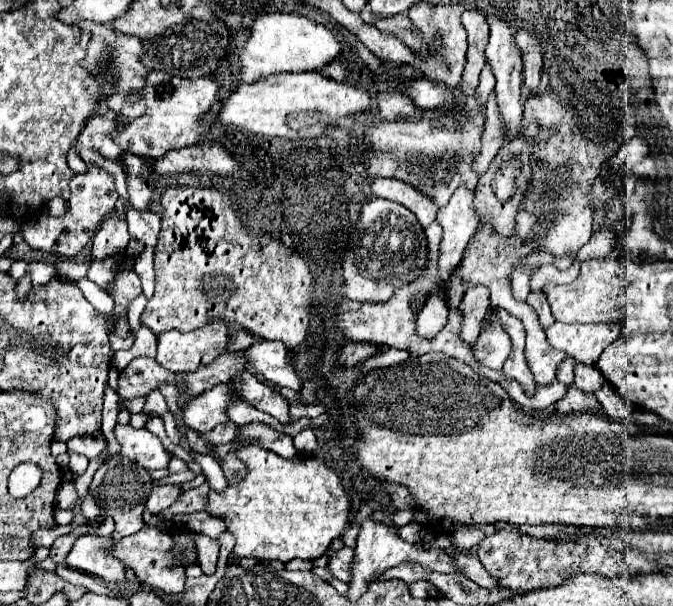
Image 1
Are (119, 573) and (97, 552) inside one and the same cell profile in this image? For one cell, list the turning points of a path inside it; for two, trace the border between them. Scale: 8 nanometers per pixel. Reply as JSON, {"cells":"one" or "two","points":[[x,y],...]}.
{"cells":"one","points":[[101,570]]}

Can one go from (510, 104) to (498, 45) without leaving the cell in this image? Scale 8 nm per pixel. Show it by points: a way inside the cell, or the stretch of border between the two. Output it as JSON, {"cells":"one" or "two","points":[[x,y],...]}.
{"cells":"one","points":[[502,74]]}

